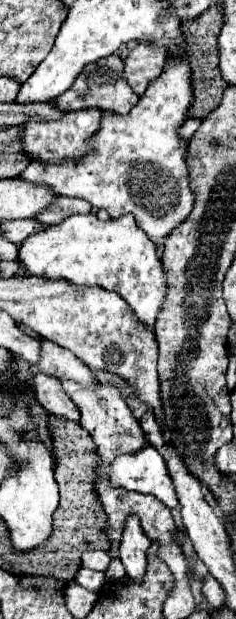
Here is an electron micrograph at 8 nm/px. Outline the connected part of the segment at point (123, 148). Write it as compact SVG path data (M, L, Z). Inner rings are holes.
M175 58L167 60L163 76L159 80L153 80L143 98L139 100L137 106L129 114L115 114L115 112L105 112L101 118L101 126L97 134L93 134L91 144L93 148L83 156L83 160L77 160L65 164L65 160L51 162L51 164L41 164L41 162L31 162L29 168L21 172L21 178L29 182L45 182L57 190L59 196L71 196L71 198L83 198L87 202L97 202L99 208L107 210L111 218L117 218L121 214L133 214L139 228L145 230L145 234L157 244L163 244L163 238L169 236L169 230L173 230L177 224L181 224L191 208L193 208L193 192L189 190L187 184L187 166L185 166L185 154L187 154L187 144L177 136L173 130L173 118L181 118L181 122L187 118L187 108L193 102L191 94L191 84L189 84L189 64L185 58Z

